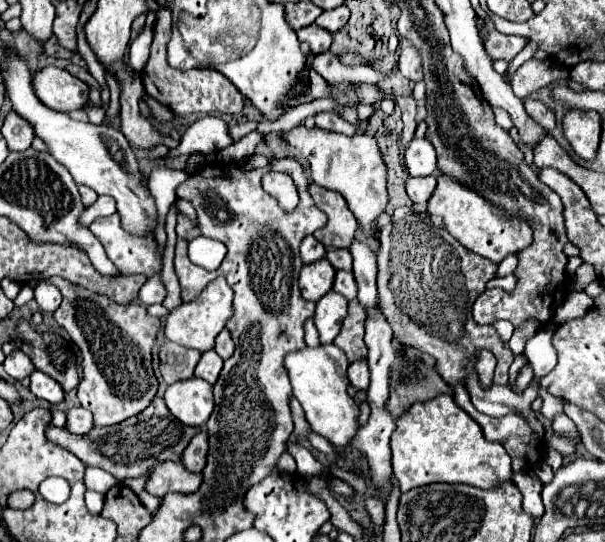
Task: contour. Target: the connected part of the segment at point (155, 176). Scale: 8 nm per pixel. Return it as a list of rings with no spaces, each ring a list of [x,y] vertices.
[[[165,166],[153,168],[153,172],[149,176],[149,190],[157,200],[157,210],[159,210],[161,220],[165,220],[169,206],[177,200],[177,196],[175,196],[177,184],[181,184],[187,178],[189,178],[189,174],[183,170],[173,170],[173,168],[165,168]]]

